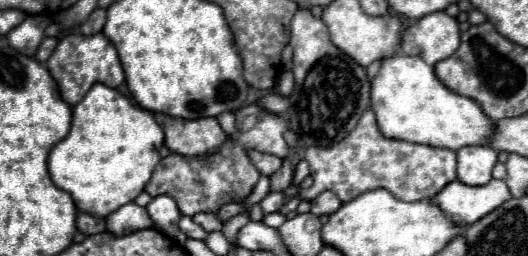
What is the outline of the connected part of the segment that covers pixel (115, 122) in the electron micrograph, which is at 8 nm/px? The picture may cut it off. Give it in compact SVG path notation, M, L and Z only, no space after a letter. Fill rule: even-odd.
M94 84L74 108L74 120L68 136L48 154L52 182L74 198L78 212L106 218L120 206L134 202L160 162L158 150L164 144L164 132L150 110L132 104L124 94L104 84Z

